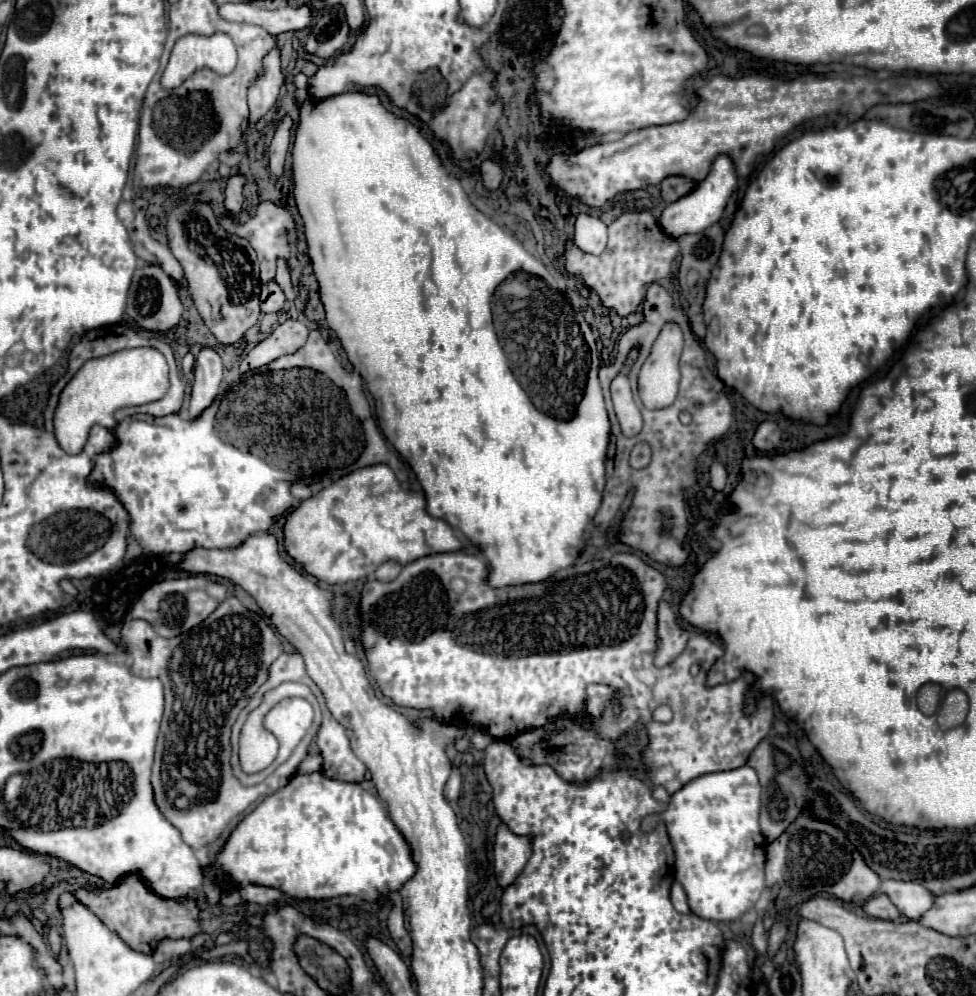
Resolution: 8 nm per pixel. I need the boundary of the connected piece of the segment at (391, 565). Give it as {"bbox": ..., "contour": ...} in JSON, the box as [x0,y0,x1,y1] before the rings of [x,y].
{"bbox":[374,561,402,581],"contour":[[[386,561],[386,563],[382,563],[382,565],[376,569],[374,577],[376,577],[378,581],[392,581],[392,579],[396,579],[396,575],[400,573],[400,569],[402,569],[400,563],[396,563],[396,561]]]}

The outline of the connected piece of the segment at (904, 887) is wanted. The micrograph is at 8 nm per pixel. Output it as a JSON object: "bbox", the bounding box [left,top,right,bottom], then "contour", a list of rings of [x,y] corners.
{"bbox":[876,881,934,919],"contour":[[[882,881],[880,889],[876,895],[888,895],[892,903],[896,903],[896,909],[906,917],[906,919],[920,919],[924,911],[932,907],[934,897],[918,883],[912,881]]]}

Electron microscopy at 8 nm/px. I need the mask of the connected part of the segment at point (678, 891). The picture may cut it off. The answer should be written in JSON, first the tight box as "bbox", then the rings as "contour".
{"bbox":[670,883,690,913],"contour":[[[674,883],[674,885],[672,885],[670,899],[672,899],[672,905],[676,907],[676,911],[680,911],[680,913],[690,913],[688,903],[686,903],[686,893],[684,893],[684,889],[682,889],[680,883]]]}

